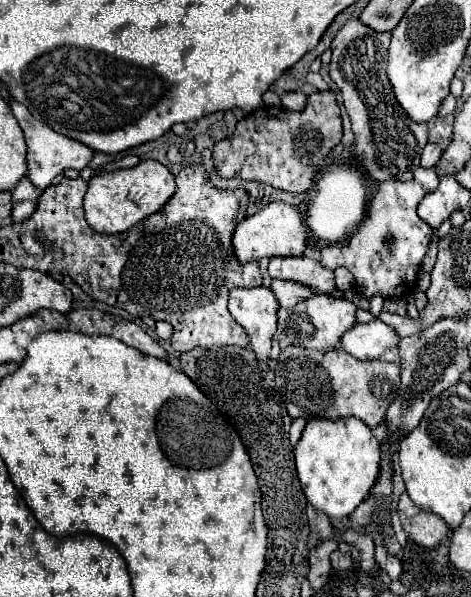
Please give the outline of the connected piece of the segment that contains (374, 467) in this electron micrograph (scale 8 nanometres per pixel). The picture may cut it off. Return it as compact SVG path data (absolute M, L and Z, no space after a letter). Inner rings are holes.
M356 417L338 421L312 419L306 423L302 437L294 449L296 471L306 499L328 517L348 517L378 481L380 471L380 441L372 435L370 427Z

